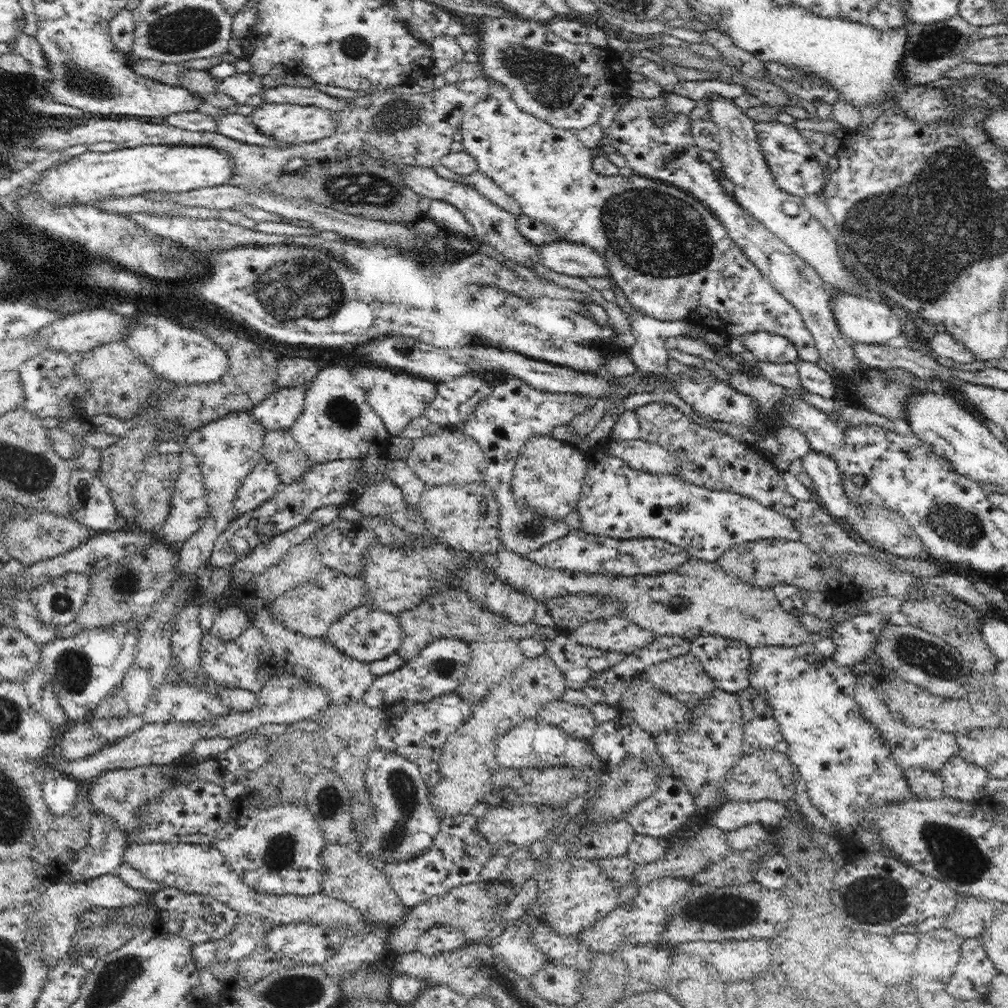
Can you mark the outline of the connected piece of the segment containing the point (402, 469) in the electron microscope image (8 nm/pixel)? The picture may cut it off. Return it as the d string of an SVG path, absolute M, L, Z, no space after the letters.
M390 459L387 462L386 478L392 480L402 490L408 508L418 507L425 485L415 476L404 459Z

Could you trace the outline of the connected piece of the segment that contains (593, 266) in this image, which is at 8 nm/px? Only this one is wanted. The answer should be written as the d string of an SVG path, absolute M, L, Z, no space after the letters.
M570 239L548 242L548 244L538 246L538 257L540 257L540 262L544 266L554 270L554 272L561 272L568 276L579 276L583 278L587 276L598 276L598 278L609 276L606 261L604 261L604 257L597 250L582 243L573 243Z

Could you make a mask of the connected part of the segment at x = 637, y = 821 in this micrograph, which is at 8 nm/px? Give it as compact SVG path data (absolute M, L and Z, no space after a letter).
M661 774L657 791L648 798L638 802L628 814L626 821L632 825L636 834L652 837L666 837L668 841L688 822L688 818L697 813L694 797L684 782L672 775Z

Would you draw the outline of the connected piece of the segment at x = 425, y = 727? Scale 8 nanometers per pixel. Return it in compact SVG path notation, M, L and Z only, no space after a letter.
M457 692L440 695L430 702L412 703L406 706L402 716L390 715L383 720L375 732L376 746L394 751L415 762L427 787L431 789L439 781L441 747L447 736L458 730L470 714L469 704Z

